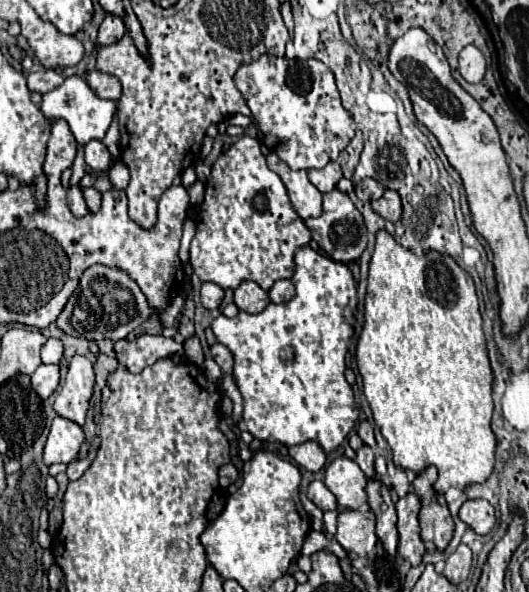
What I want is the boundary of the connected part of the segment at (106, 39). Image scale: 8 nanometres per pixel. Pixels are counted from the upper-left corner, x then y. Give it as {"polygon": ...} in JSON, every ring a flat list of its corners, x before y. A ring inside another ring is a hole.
{"polygon":[[106,16,104,22,100,24,100,30,98,30,98,38,96,38,96,46,102,48,102,46,108,46,108,44,114,44,118,42,122,36,124,36,124,24,122,20,118,20,116,16]]}

